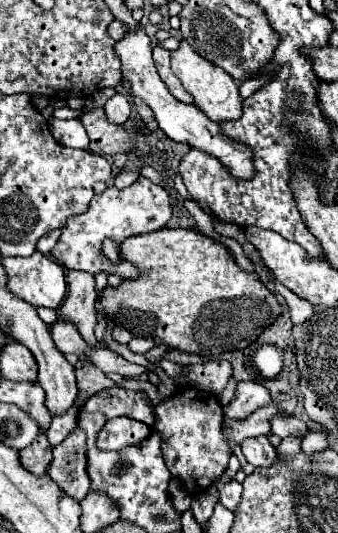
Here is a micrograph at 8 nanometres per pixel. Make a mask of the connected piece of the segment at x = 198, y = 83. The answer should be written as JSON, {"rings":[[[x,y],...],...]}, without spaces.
{"rings":[[[181,40],[179,48],[171,52],[171,70],[181,80],[183,88],[193,96],[195,104],[215,122],[219,120],[237,120],[243,112],[241,108],[241,96],[239,96],[239,82],[233,80],[225,70],[211,64],[209,60],[201,58],[193,48]]]}

